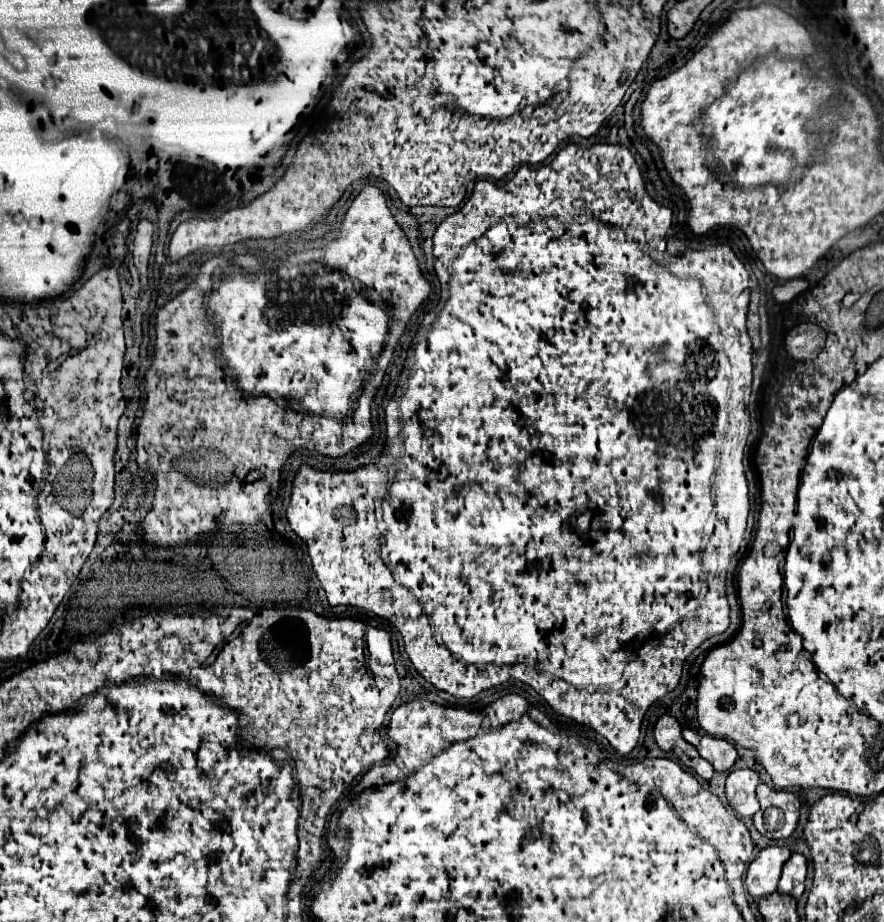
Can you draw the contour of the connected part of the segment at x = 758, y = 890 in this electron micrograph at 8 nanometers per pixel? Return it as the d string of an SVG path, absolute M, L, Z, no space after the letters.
M766 847L760 851L760 855L750 863L746 885L754 899L760 899L762 895L774 893L778 887L778 879L782 873L782 865L788 861L790 849L788 847Z

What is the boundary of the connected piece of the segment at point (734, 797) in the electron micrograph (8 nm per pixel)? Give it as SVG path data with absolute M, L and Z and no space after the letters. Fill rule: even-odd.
M754 769L732 771L726 779L726 797L730 807L740 817L752 817L760 809L756 799L756 787L760 785L760 775Z

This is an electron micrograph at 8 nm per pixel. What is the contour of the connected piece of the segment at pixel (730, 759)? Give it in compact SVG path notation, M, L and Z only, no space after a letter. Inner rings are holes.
M684 729L682 737L688 743L692 743L698 749L700 757L710 761L716 771L728 771L738 757L736 747L726 739L718 739L718 737L712 737L712 735L702 735L702 733L692 731L692 729Z

